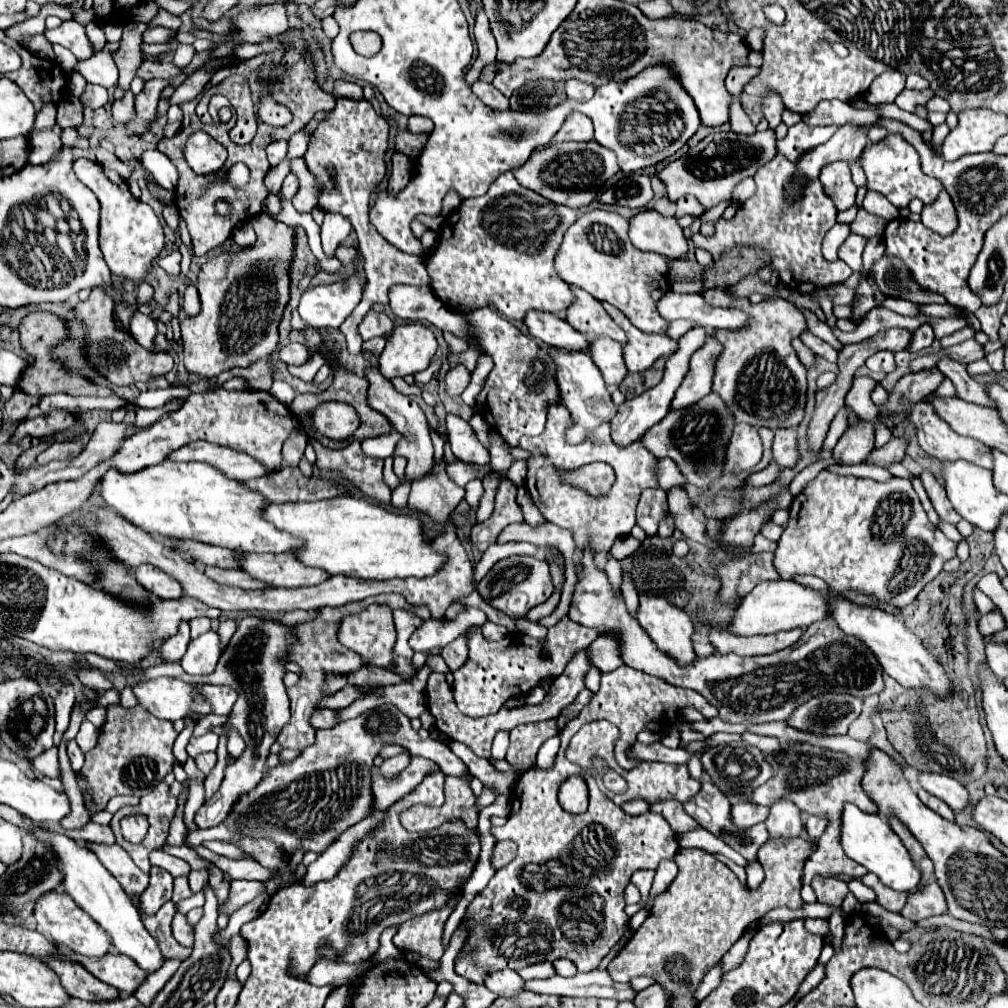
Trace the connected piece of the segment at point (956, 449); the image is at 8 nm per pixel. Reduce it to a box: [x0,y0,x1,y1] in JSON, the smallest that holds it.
[908,401,994,469]

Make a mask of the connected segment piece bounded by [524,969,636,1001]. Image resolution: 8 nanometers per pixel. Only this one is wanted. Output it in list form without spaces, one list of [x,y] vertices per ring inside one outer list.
[[[594,969],[586,975],[576,973],[574,977],[550,977],[542,981],[526,981],[524,991],[544,993],[544,995],[564,995],[564,997],[612,997],[618,1001],[628,1001],[636,997],[630,983],[612,981],[606,969]]]

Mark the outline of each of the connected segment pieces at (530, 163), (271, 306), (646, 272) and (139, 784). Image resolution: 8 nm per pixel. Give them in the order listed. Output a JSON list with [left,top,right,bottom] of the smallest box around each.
[[514,141,618,209],[182,213,296,378],[556,211,670,335],[80,705,178,811]]

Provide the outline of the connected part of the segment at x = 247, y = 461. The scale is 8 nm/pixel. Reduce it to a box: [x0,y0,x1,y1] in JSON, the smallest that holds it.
[170,441,272,481]

